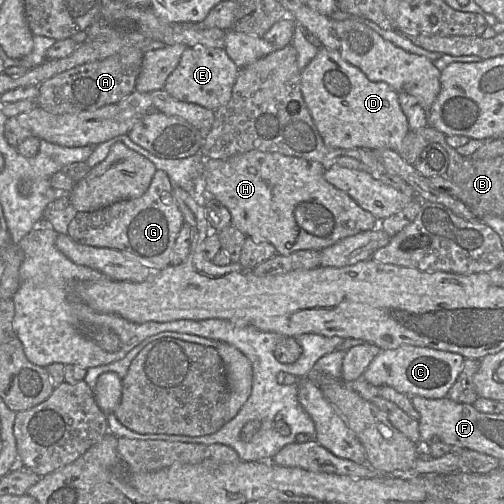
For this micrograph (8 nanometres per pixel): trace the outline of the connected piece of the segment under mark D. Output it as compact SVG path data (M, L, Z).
M322 47L301 71L301 92L313 121L329 148L396 150L409 132L408 118L398 99L398 93L385 82L372 82L356 66L345 61L339 52Z

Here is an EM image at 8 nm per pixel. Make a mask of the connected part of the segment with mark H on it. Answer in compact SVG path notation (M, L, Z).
M249 151L222 159L205 159L204 194L227 208L233 227L246 237L271 243L279 255L288 256L300 250L321 251L344 238L373 230L380 222L346 192L329 183L324 178L325 170L317 161L274 152Z

